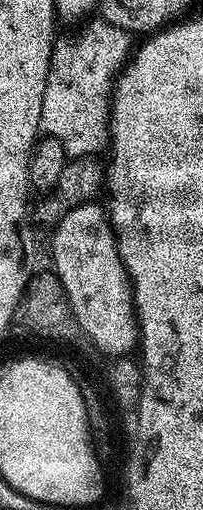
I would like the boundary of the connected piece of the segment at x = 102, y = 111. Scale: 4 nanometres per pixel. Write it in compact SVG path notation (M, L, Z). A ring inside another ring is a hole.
M100 17L86 20L75 33L65 37L58 36L53 43L52 57L49 62L47 86L43 93L43 108L40 113L41 131L53 136L65 151L66 158L83 159L96 156L108 144L109 105L117 74L129 57L130 34L105 22Z

